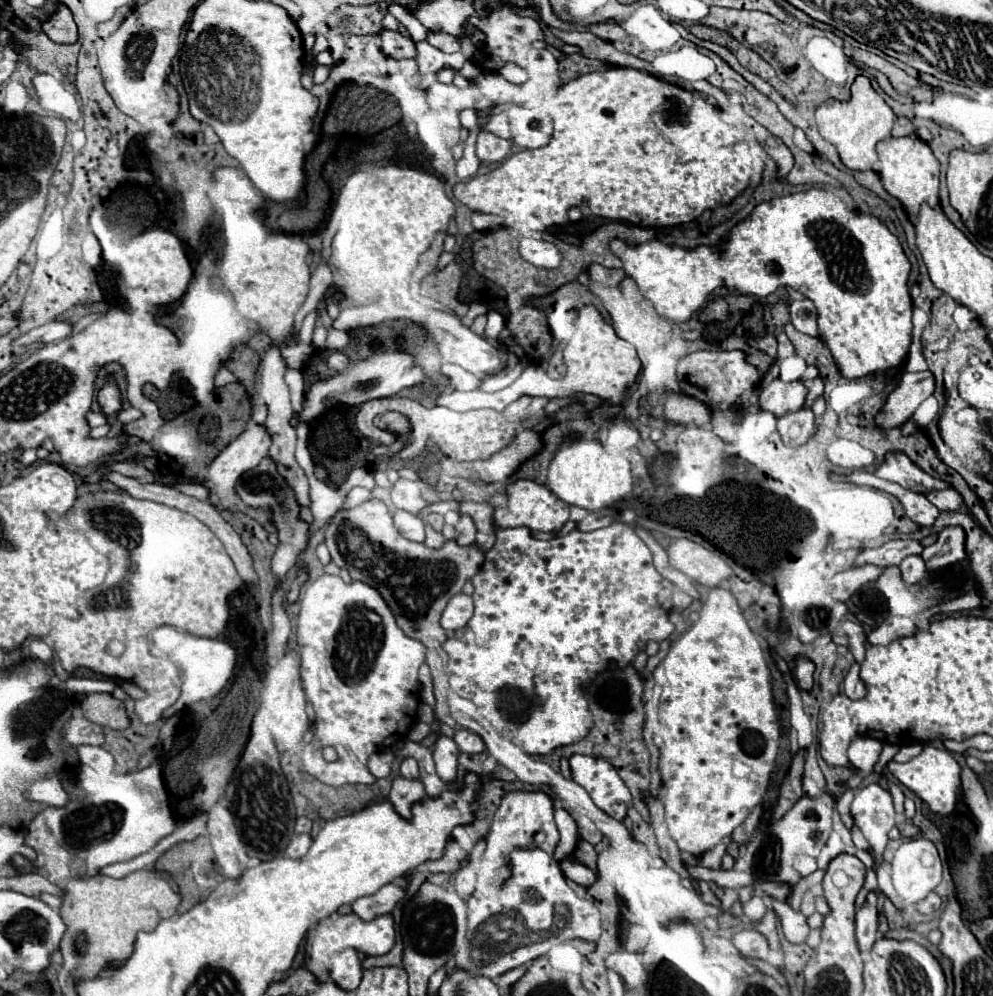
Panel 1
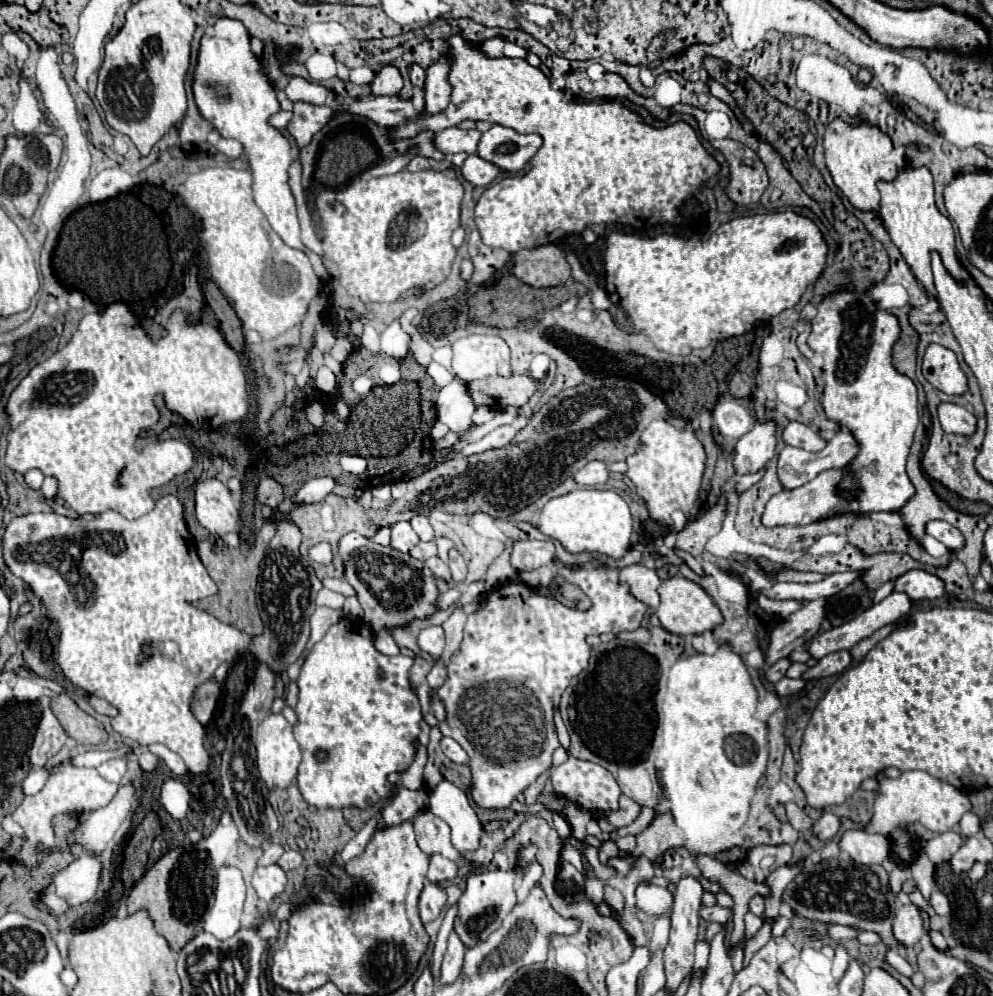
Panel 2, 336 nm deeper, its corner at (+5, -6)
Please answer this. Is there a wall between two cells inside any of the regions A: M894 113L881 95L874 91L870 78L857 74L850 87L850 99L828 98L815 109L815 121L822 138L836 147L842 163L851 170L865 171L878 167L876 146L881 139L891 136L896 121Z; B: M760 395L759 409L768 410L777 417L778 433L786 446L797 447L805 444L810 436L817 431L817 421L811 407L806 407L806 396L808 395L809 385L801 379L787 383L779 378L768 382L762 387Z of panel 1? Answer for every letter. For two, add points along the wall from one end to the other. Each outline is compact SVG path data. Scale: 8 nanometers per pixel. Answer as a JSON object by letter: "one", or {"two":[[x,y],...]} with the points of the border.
{"A":"one","B":{"two":[[804,406],[802,405],[777,417]]}}

